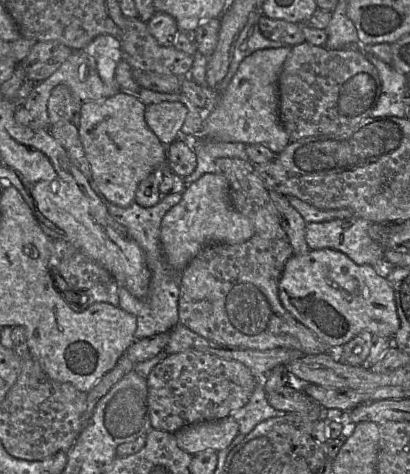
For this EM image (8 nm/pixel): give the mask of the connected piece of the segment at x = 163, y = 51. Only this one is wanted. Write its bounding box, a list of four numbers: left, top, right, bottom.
[120,18,193,77]

